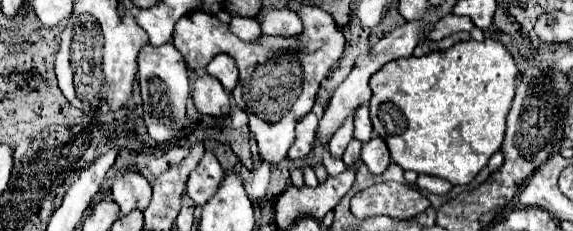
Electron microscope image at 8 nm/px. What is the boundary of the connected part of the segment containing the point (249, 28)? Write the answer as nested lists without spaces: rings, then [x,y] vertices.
[[[233,16],[229,22],[229,30],[247,42],[253,42],[253,40],[257,40],[257,36],[261,36],[261,28],[259,28],[259,22],[255,18]]]

